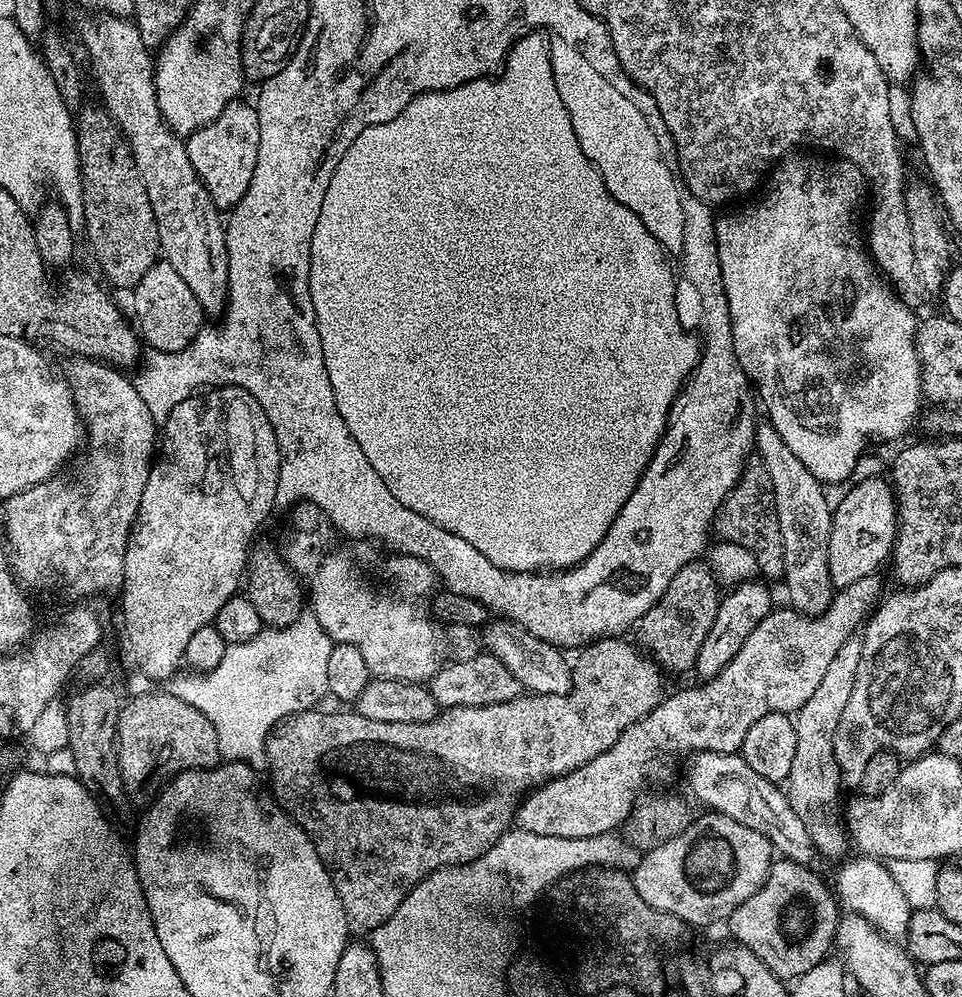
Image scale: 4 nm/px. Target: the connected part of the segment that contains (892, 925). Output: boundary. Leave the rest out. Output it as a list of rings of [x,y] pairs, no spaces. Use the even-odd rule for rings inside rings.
[[[856,854],[853,857],[853,860],[845,859],[845,864],[836,872],[834,890],[843,907],[866,918],[889,940],[899,941],[907,937],[914,910],[906,902],[906,894],[902,894],[898,882],[894,882],[894,874],[890,874],[888,864],[874,856]]]

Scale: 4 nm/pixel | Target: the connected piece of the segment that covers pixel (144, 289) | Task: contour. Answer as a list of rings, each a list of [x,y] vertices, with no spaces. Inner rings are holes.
[[[157,262],[146,271],[140,282],[131,289],[132,308],[136,311],[135,323],[143,343],[154,352],[177,352],[198,335],[206,324],[206,313],[194,298],[190,286],[178,275],[178,270],[167,262]],[[140,323],[140,324],[139,324]],[[149,344],[149,345],[148,345]]]

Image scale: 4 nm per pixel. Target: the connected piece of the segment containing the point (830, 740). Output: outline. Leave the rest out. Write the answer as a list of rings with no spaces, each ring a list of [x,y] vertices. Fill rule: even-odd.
[[[853,638],[844,643],[838,654],[834,654],[822,683],[794,714],[796,745],[794,763],[790,766],[790,774],[786,781],[786,791],[788,801],[807,823],[812,843],[821,857],[840,855],[843,857],[845,855],[843,852],[850,848],[845,829],[824,815],[840,800],[842,777],[838,762],[834,758],[834,734],[838,730],[842,710],[846,710],[846,702],[850,702],[850,690],[854,690],[854,678],[858,678],[858,662],[862,662],[862,646],[859,639]]]

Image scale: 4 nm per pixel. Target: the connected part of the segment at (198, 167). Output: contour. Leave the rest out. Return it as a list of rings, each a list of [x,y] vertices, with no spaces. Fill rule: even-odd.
[[[243,99],[230,102],[214,122],[202,126],[198,130],[191,132],[186,137],[186,154],[190,158],[190,164],[198,174],[198,178],[206,186],[214,206],[221,210],[231,210],[236,203],[250,190],[250,178],[254,178],[254,166],[258,162],[258,142],[260,141],[260,131],[258,130],[258,114],[251,103],[244,104]]]

